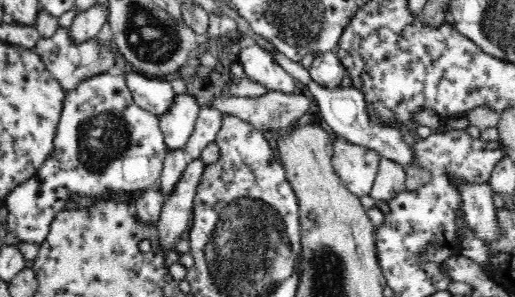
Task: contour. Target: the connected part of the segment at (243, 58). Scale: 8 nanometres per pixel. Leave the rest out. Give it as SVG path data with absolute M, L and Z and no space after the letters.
M257 43L243 45L238 54L239 64L243 66L247 78L270 89L269 92L294 94L294 82L297 80L288 71L284 71L274 55Z

